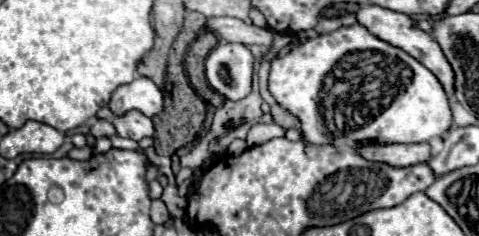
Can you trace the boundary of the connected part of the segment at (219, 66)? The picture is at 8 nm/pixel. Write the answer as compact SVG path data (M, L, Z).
M220 42L206 58L206 80L226 100L238 102L250 94L254 56L244 44Z

